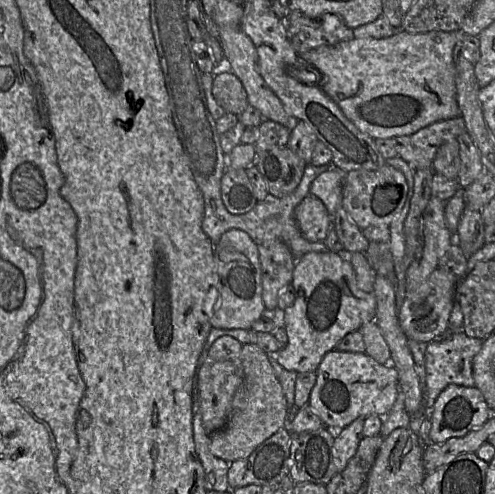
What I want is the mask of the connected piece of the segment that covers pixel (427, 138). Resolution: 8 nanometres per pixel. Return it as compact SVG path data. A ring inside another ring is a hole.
M462 117L428 125L409 136L393 138L398 156L413 169L432 167L438 148L446 141L458 138L466 131Z

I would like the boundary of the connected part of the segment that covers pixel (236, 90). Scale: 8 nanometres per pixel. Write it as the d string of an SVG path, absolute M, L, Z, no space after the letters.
M231 71L214 75L212 93L226 112L241 115L248 106L248 97L239 78Z

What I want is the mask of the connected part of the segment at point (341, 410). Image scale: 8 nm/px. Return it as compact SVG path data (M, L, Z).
M331 350L324 355L316 373L308 404L331 431L341 430L359 417L386 416L396 402L399 383L396 368L380 364L365 352Z

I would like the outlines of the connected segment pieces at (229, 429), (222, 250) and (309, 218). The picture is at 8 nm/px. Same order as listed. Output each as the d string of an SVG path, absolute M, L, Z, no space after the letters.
M245 344L241 349L241 361L244 379L236 393L226 425L211 435L210 451L217 457L229 463L242 460L250 456L254 450L278 430L287 426L288 406L280 382L270 364L269 354L265 353L257 344Z
M231 229L215 244L215 286L220 293L220 307L210 319L217 329L251 329L266 309L262 299L262 275L258 245L244 231Z
M313 195L302 200L294 215L303 237L310 242L323 242L333 224L333 218L323 202Z

